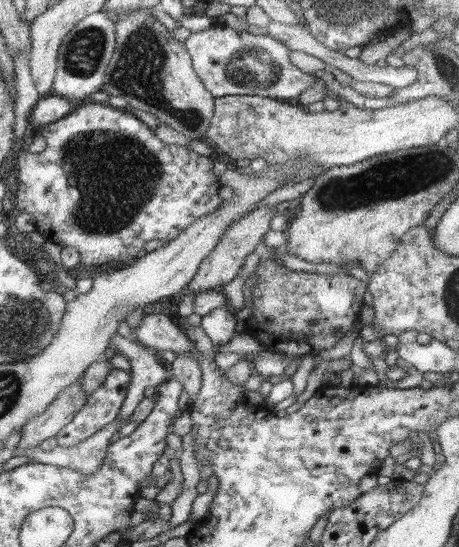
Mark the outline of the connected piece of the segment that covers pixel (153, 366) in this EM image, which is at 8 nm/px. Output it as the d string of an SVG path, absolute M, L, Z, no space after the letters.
M118 333L113 336L110 348L118 350L117 354L126 356L131 364L132 376L118 421L124 421L131 416L143 400L146 388L158 387L164 381L172 378L169 366L160 358L159 353L152 349L148 351L142 345L137 345L130 339Z

